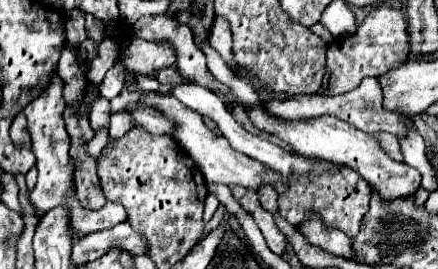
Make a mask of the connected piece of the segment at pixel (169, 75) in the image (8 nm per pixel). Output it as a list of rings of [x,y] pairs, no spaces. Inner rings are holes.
[[[165,66],[163,70],[157,70],[155,72],[155,78],[161,82],[161,84],[171,84],[175,86],[175,82],[189,82],[187,78],[183,78],[179,74],[179,70],[175,70],[175,66]]]

